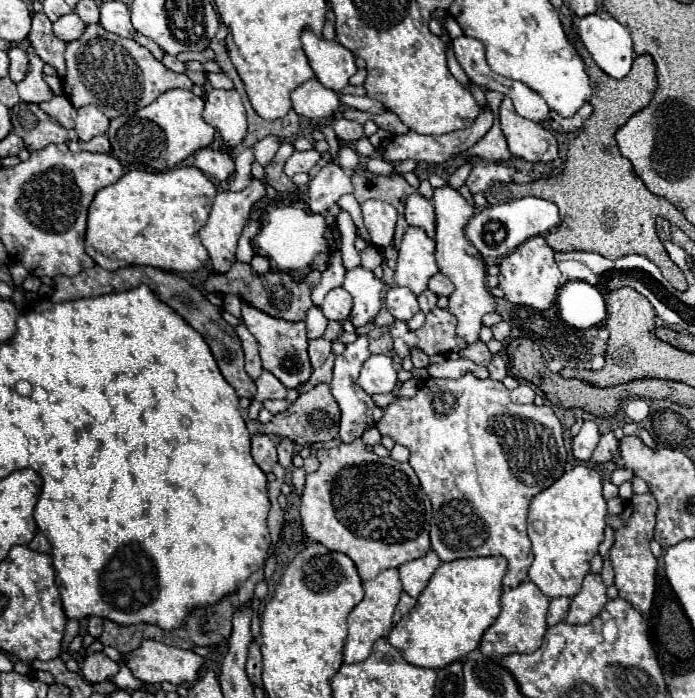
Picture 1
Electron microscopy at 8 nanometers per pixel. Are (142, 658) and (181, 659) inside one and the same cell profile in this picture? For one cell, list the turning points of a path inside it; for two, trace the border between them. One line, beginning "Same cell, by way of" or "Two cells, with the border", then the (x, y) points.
Same cell, by way of (161, 658)

